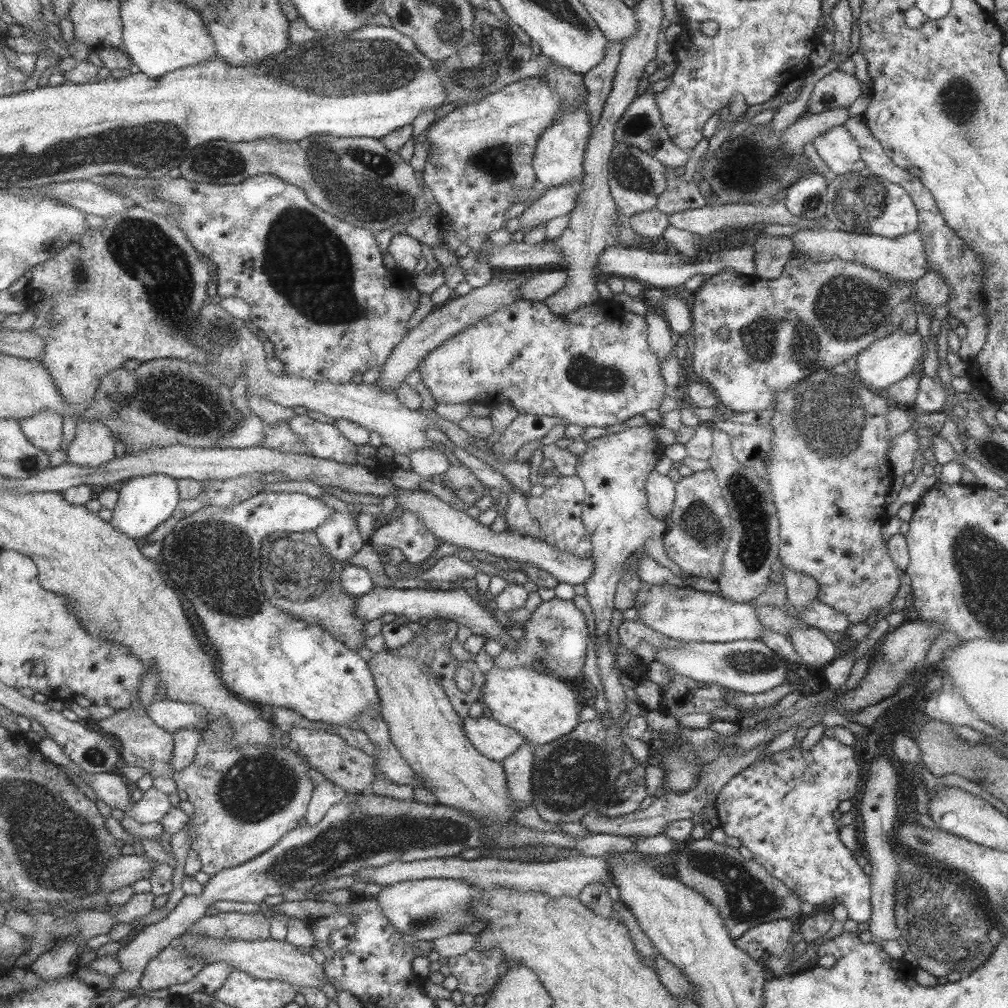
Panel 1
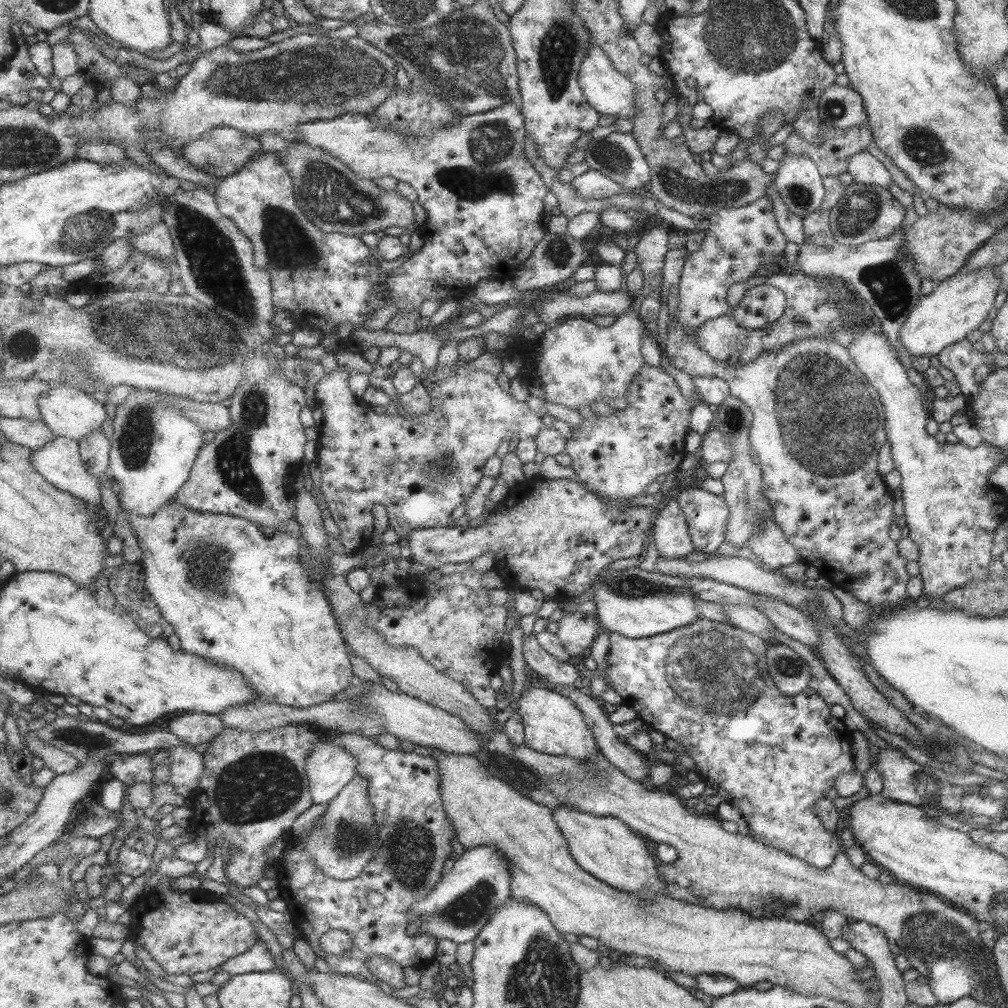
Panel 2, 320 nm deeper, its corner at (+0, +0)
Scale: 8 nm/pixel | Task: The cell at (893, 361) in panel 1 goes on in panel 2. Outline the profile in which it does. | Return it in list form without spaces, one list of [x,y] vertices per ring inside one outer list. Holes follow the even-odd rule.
[[[983,267],[971,272],[958,272],[941,282],[937,281],[929,294],[920,297],[898,334],[902,347],[911,357],[936,356],[943,348],[965,339],[971,330],[977,329],[983,320],[991,317],[993,298],[997,296],[1001,284],[995,274],[997,268]]]

